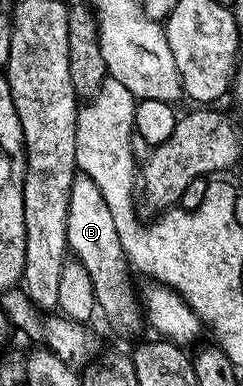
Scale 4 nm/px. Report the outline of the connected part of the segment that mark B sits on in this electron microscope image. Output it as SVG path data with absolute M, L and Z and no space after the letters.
M85 173L73 177L70 188L67 218L67 247L82 264L92 279L96 305L103 312L112 330L121 336L135 336L144 329L143 308L131 284L131 265L126 258L119 234L116 233L115 218L107 207L95 182Z

